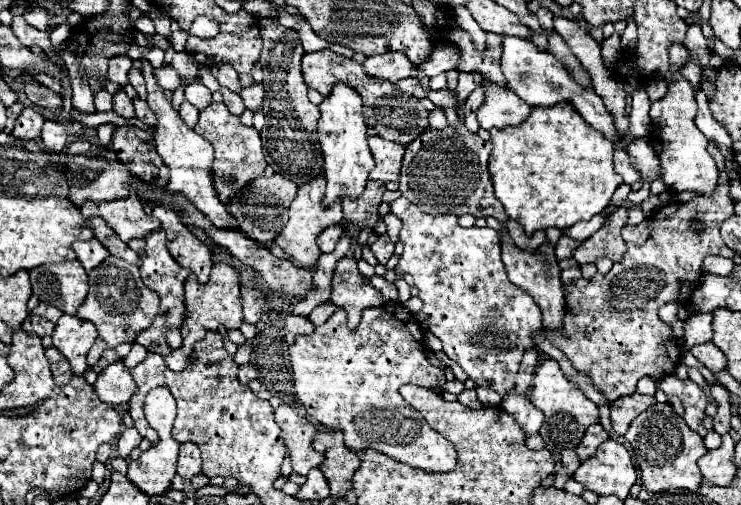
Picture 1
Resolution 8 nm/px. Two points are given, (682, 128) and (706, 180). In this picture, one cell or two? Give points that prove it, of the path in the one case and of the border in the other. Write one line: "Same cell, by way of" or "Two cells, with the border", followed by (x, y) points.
Same cell, by way of (698, 154)

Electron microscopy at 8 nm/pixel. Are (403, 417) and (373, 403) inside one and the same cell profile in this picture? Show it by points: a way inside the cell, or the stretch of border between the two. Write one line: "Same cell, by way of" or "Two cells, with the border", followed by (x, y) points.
Same cell, by way of (389, 404)

